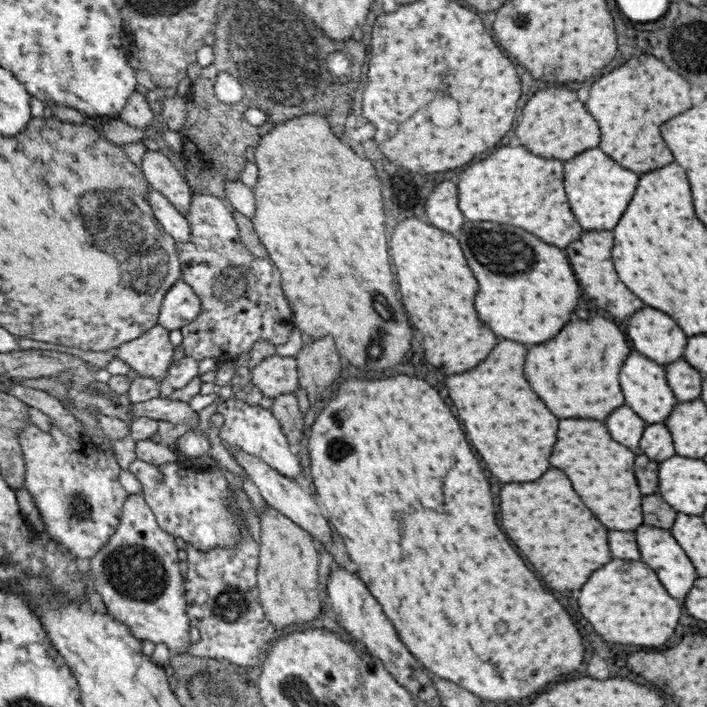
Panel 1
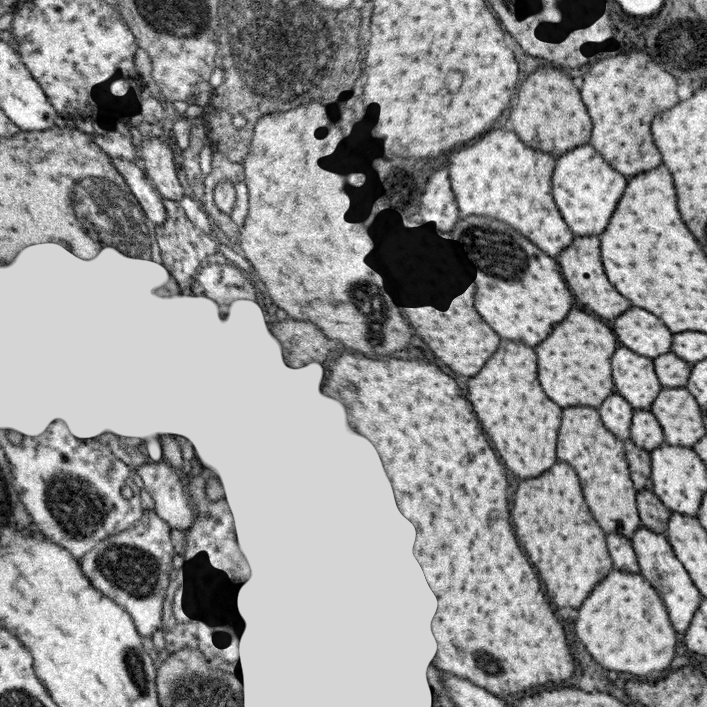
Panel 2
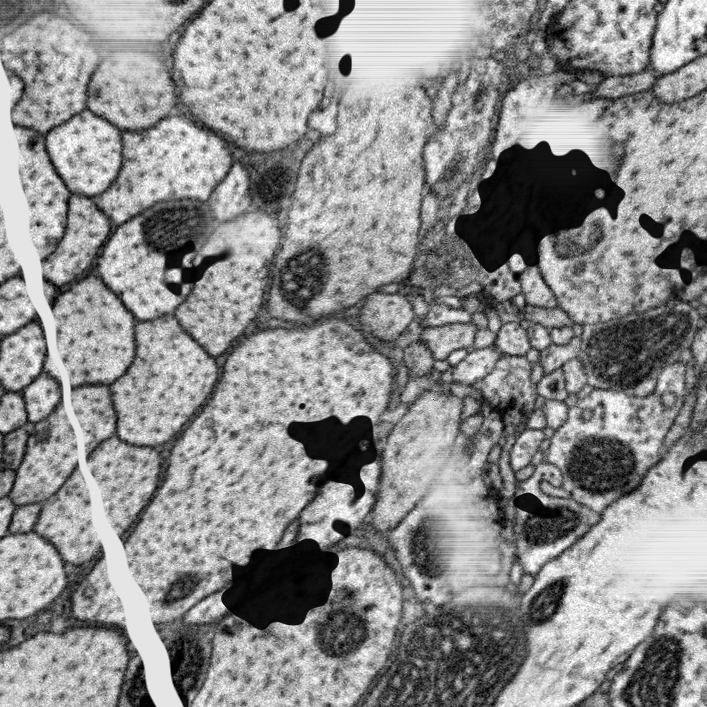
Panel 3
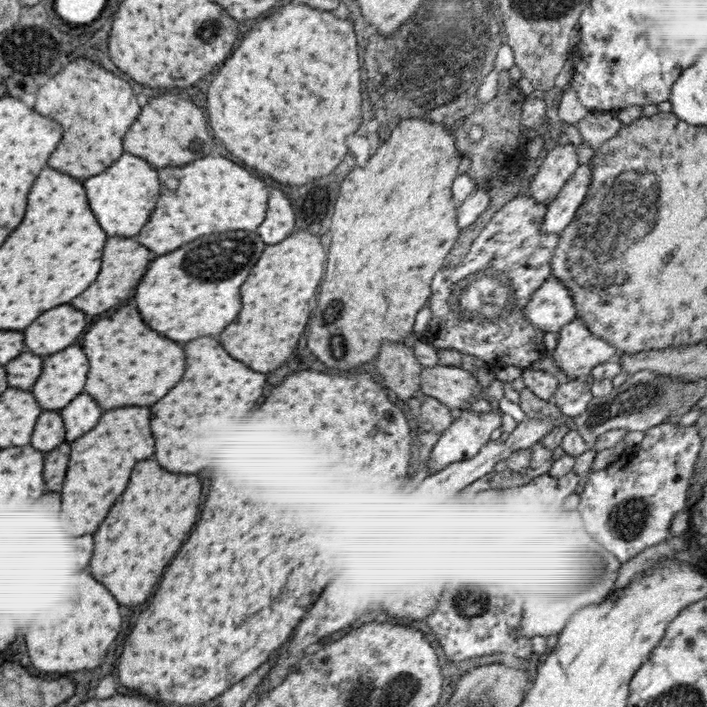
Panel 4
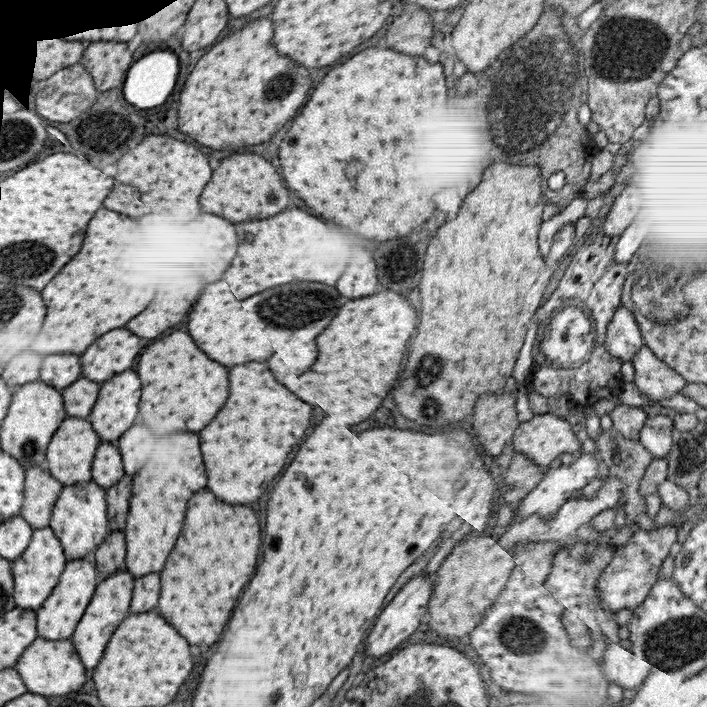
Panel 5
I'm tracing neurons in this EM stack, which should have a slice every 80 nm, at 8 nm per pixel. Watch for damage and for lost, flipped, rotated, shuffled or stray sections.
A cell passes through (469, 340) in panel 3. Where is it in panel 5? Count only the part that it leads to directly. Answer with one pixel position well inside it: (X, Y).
(545, 438)

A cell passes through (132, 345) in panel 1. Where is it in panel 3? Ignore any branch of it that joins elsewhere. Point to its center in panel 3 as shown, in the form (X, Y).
(535, 295)

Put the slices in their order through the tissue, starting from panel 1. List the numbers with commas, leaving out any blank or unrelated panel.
1, 4, 5, 2, 3

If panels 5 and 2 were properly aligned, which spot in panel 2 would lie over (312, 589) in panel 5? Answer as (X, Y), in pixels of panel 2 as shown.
(456, 561)

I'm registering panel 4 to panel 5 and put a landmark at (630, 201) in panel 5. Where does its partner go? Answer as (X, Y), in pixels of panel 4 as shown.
(563, 156)

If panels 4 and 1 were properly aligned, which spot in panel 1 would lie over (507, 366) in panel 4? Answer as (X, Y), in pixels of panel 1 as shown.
(213, 354)

